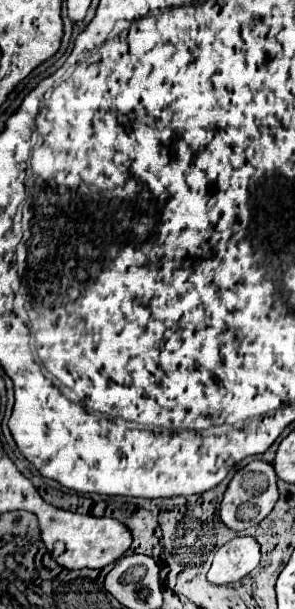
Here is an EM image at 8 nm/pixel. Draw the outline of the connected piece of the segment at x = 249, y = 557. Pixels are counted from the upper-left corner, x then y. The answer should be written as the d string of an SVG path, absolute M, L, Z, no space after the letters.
M238 536L224 544L216 554L208 570L210 584L230 584L250 574L260 562L260 546L250 536Z

